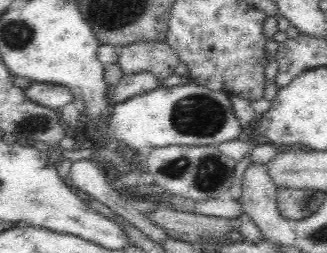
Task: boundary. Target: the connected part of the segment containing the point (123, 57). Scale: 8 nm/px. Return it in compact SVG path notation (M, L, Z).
M138 41L120 48L117 64L123 74L152 73L161 83L176 74L180 58L166 41Z

